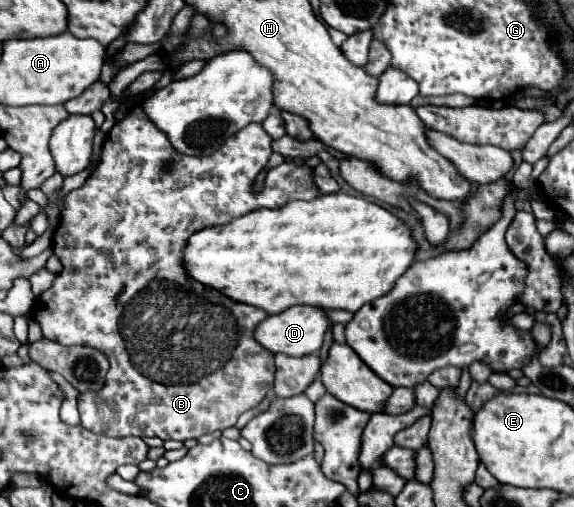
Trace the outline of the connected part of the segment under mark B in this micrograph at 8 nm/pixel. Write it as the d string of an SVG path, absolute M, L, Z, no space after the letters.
M137 102L127 110L125 118L111 128L111 132L109 132L109 136L103 144L103 154L101 154L101 160L99 160L95 172L87 178L87 182L81 188L71 190L63 198L65 204L63 204L63 210L61 210L61 222L55 228L55 234L53 234L53 252L59 256L59 260L63 264L63 272L55 278L53 286L49 290L45 290L35 300L35 316L33 318L39 322L45 338L49 338L53 342L59 342L61 346L89 346L89 348L95 348L101 354L105 354L109 364L111 364L111 368L107 372L107 386L103 390L79 394L79 414L81 414L81 426L83 428L87 428L95 434L105 434L105 436L141 436L141 438L143 436L157 436L161 440L199 438L201 434L209 434L209 432L215 432L215 430L225 430L225 428L235 426L237 418L243 412L255 408L269 394L269 390L273 386L273 374L275 374L273 354L253 338L255 336L253 332L255 332L257 324L261 324L267 318L267 312L257 308L257 306L251 306L251 304L235 302L229 296L225 296L223 292L219 292L215 288L209 288L201 282L195 282L185 272L183 252L185 252L187 240L195 232L195 228L201 230L201 228L207 228L207 226L221 226L229 218L237 218L241 214L249 214L249 212L259 210L259 208L281 208L281 206L285 206L287 202L293 202L293 200L313 200L313 198L321 196L321 190L315 184L313 168L309 168L305 164L295 164L295 162L281 164L277 168L269 168L263 194L253 196L253 180L261 170L265 170L265 166L269 162L269 156L273 152L271 142L273 142L273 138L263 130L263 126L257 124L257 122L251 122L245 128L241 128L237 134L227 138L217 152L207 154L207 156L187 156L187 154L177 152L171 146L167 134L163 134L157 126L153 126L149 116L145 114L141 104Z

